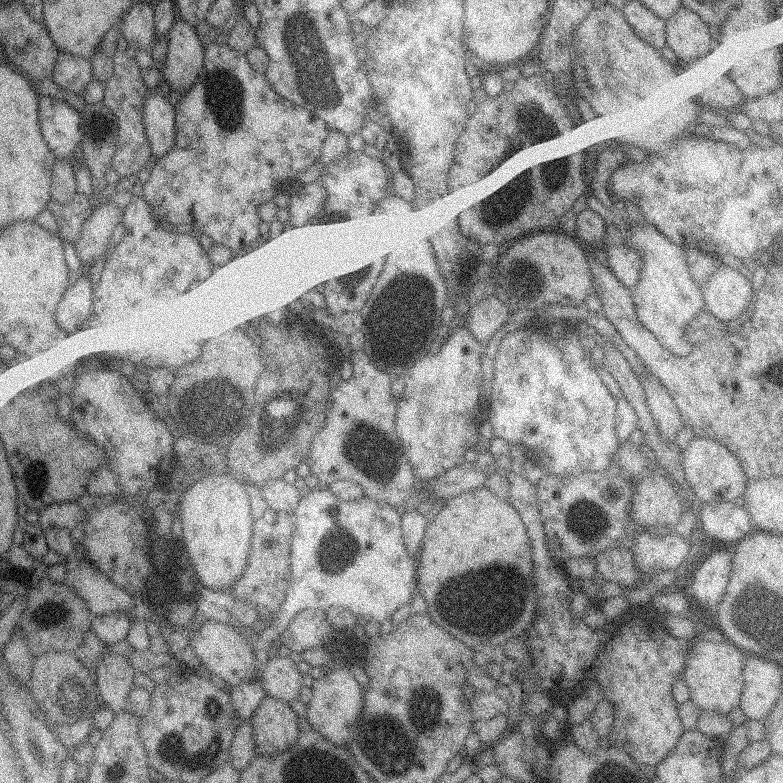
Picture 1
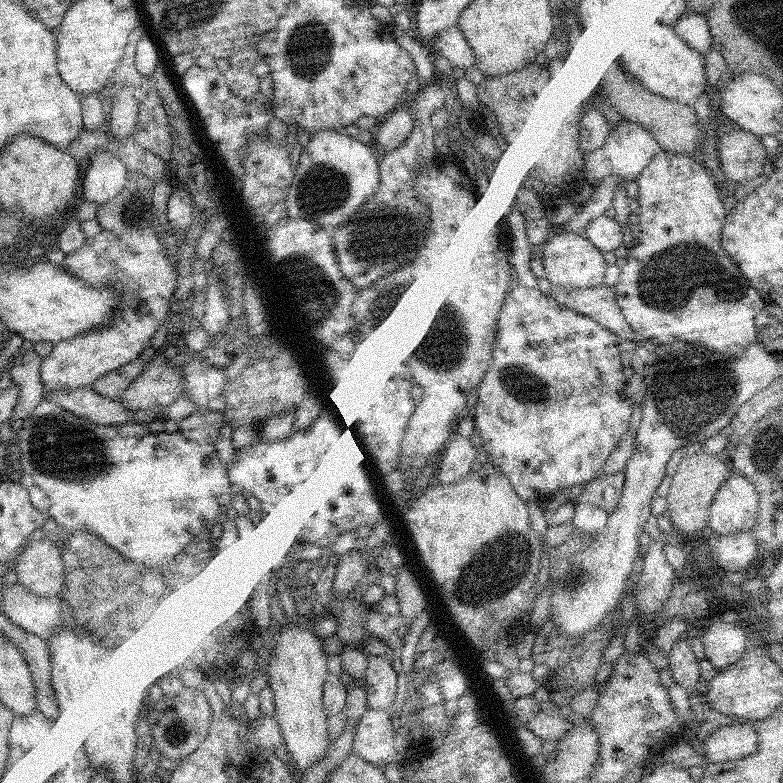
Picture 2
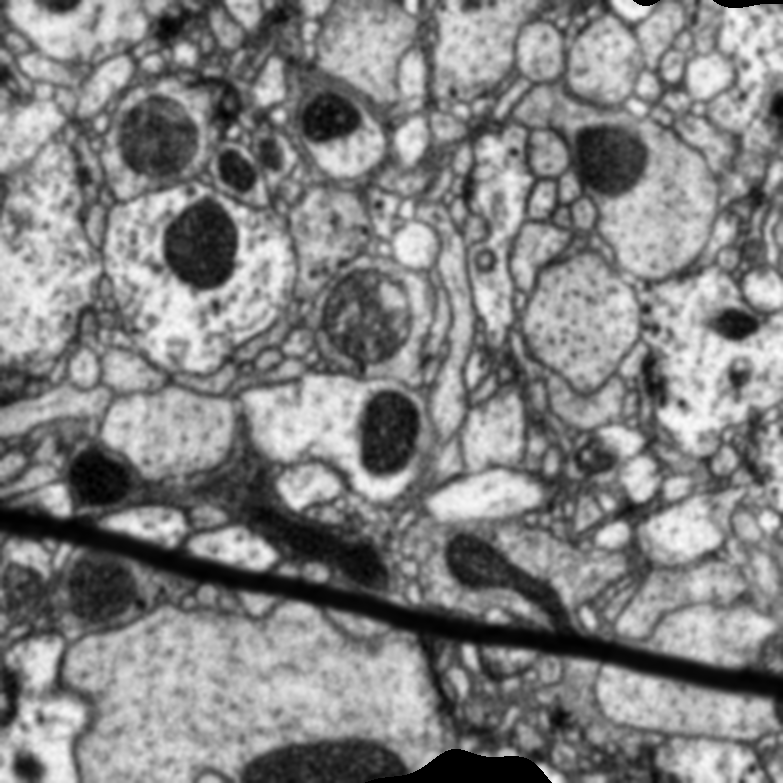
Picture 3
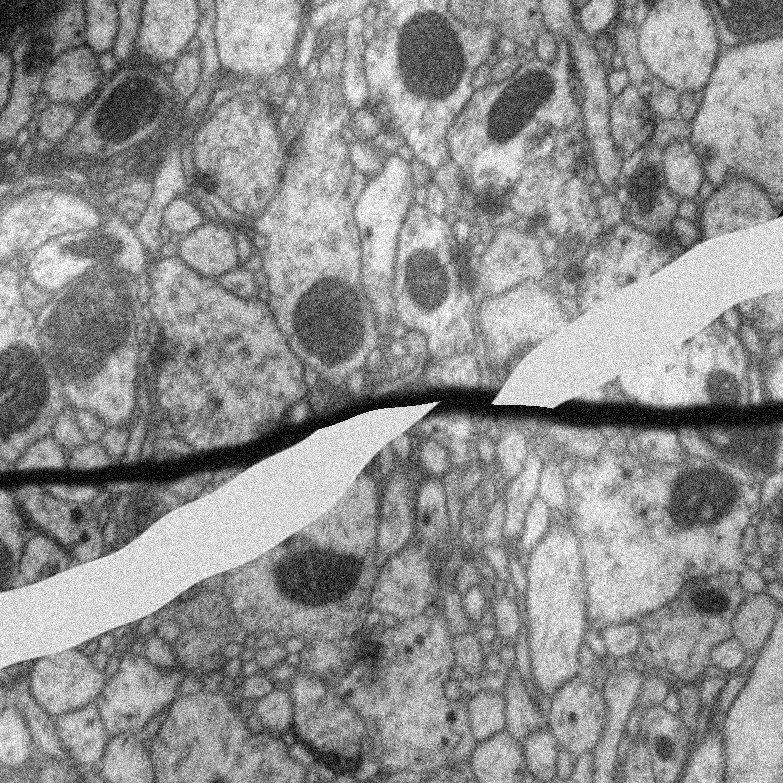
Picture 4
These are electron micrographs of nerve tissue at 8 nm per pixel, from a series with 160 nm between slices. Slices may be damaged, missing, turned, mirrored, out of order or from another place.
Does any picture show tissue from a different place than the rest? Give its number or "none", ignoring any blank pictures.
3

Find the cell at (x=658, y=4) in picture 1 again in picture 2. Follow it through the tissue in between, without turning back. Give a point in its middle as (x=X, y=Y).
(x=689, y=28)

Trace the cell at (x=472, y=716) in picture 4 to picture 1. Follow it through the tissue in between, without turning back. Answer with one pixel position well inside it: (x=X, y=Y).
(x=282, y=679)

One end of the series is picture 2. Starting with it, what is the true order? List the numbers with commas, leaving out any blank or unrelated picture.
2, 4, 1

